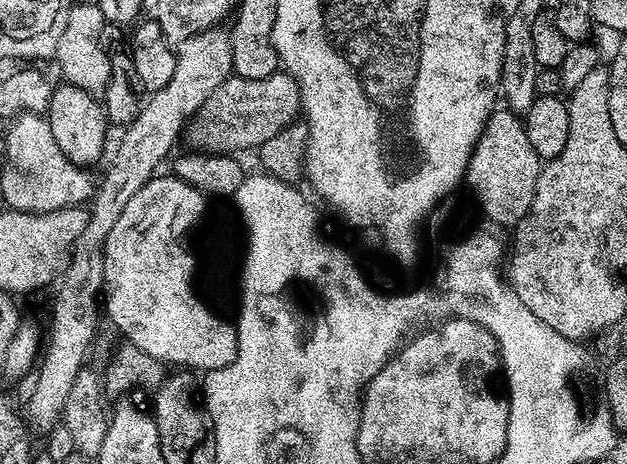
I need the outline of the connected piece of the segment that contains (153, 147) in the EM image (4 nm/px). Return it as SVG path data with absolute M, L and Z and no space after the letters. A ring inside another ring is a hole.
M216 26L214 28L210 28L209 30L205 30L201 34L193 34L193 38L184 40L178 45L177 51L175 53L175 65L173 66L173 78L169 82L169 86L165 86L161 90L150 93L150 95L146 97L147 105L144 103L142 107L138 109L136 116L132 118L132 120L122 129L123 137L120 138L119 145L116 146L115 153L113 153L111 156L111 165L108 166L107 173L104 174L103 182L100 184L100 186L98 183L97 189L93 194L93 199L90 201L89 211L91 217L87 223L85 234L82 238L80 238L77 246L75 247L75 250L71 255L69 266L67 267L66 272L63 273L61 277L61 283L58 285L58 288L60 288L59 293L57 293L55 296L55 306L51 310L51 332L49 328L49 337L45 344L45 355L42 357L41 365L38 367L37 373L39 372L39 374L35 378L35 385L33 385L31 388L31 397L29 397L27 400L27 410L25 406L26 426L32 433L40 432L40 434L46 434L50 432L52 428L56 427L60 421L62 421L63 411L65 410L65 398L69 398L69 389L73 387L73 382L77 382L77 374L79 371L81 371L82 368L84 368L88 363L87 351L90 350L91 343L93 343L95 340L95 326L99 322L99 316L101 320L101 293L103 291L103 275L105 274L105 244L109 238L109 232L113 230L113 226L116 225L117 218L121 218L121 213L124 212L125 206L128 205L130 200L133 199L133 194L137 194L137 190L141 190L141 186L145 186L145 182L151 179L152 176L156 175L156 173L160 171L159 163L161 163L167 155L169 155L168 157L172 155L171 147L173 147L174 144L178 142L179 135L181 135L182 132L184 135L189 121L192 119L192 117L194 117L195 113L199 111L199 107L201 107L202 104L207 101L209 94L213 94L213 90L217 90L217 86L221 86L221 82L225 82L233 74L233 69L231 66L231 63L233 62L233 54L231 53L231 38L230 35L224 31L224 29L223 32L221 29L222 27Z

